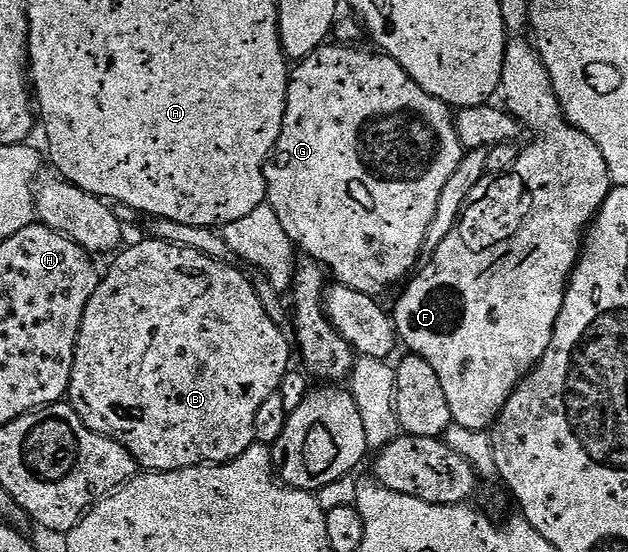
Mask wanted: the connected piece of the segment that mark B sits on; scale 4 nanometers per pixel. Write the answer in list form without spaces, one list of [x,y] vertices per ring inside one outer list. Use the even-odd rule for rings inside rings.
[[[142,240],[139,244],[123,247],[121,251],[113,257],[114,265],[110,268],[110,273],[103,275],[99,279],[96,286],[96,294],[92,294],[92,298],[88,302],[88,306],[84,310],[84,318],[80,326],[80,334],[76,342],[76,350],[74,351],[74,365],[72,366],[72,378],[70,379],[70,391],[68,393],[68,403],[70,407],[76,410],[76,414],[80,414],[80,418],[84,422],[84,426],[88,426],[96,434],[112,438],[116,442],[120,442],[120,446],[124,446],[124,450],[128,450],[128,454],[132,454],[134,461],[138,463],[139,469],[149,470],[152,472],[175,472],[181,468],[196,468],[199,466],[209,466],[211,464],[226,464],[230,460],[235,460],[254,445],[254,423],[256,422],[256,410],[260,410],[260,406],[264,406],[264,402],[268,402],[277,393],[278,388],[282,385],[282,379],[287,372],[291,371],[290,352],[292,356],[292,344],[284,333],[278,329],[278,324],[272,317],[266,313],[266,308],[262,305],[262,300],[258,297],[256,289],[250,285],[250,280],[245,276],[247,273],[241,267],[233,268],[230,264],[225,264],[222,260],[213,260],[210,256],[205,256],[202,252],[197,252],[194,248],[181,248],[178,244],[169,244],[166,240]]]

